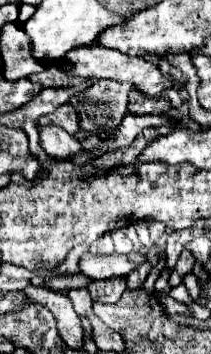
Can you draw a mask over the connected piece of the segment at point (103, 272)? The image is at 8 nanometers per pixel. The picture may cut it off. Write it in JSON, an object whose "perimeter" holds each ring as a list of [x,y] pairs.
{"perimeter":[[[85,253],[79,259],[79,269],[81,269],[83,277],[93,279],[93,281],[101,281],[101,279],[109,279],[113,275],[129,275],[143,261],[147,261],[147,257],[141,253],[129,253],[129,255]]]}

